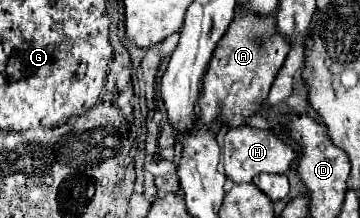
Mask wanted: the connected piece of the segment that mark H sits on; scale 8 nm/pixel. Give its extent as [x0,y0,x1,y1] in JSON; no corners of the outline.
[221,127,299,183]

